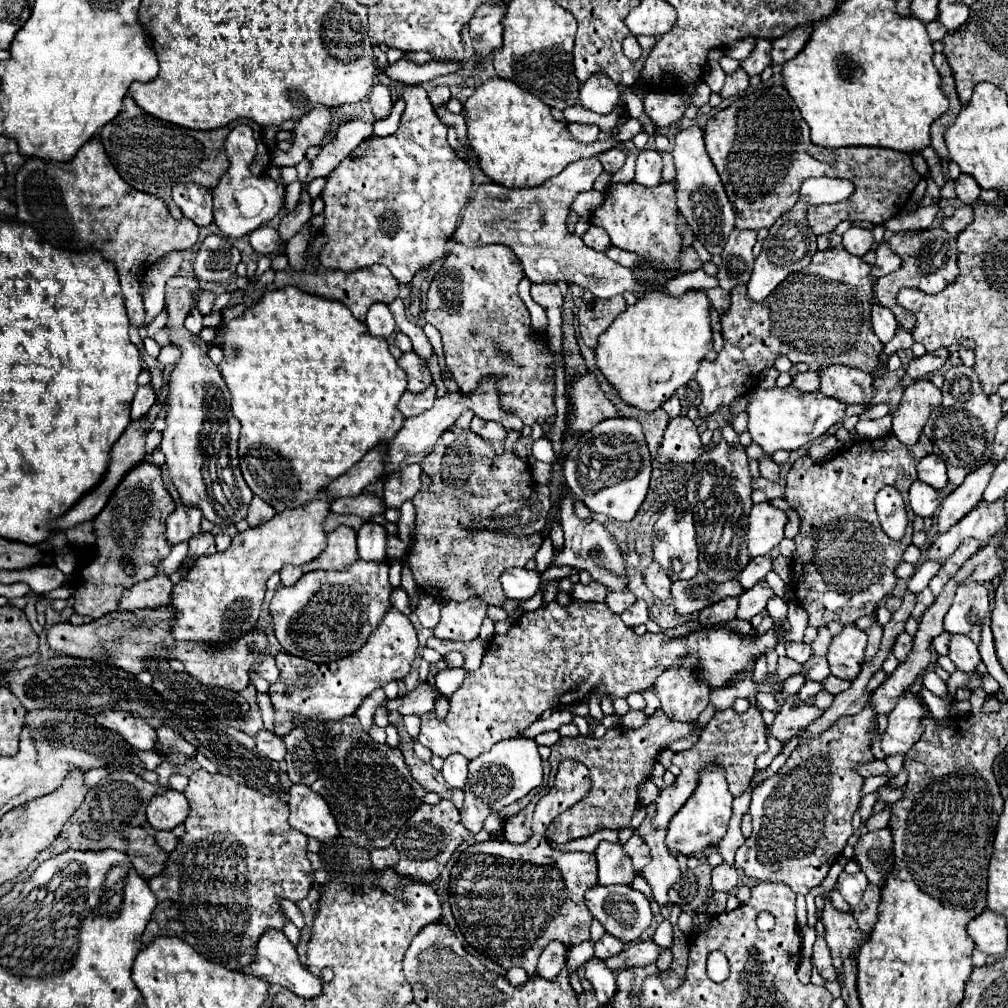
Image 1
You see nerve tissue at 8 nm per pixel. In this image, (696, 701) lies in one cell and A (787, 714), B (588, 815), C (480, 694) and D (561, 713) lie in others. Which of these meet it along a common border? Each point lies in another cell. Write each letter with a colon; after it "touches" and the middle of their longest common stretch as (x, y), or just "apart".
A: apart
B: touches (674, 719)
C: touches (679, 664)
D: apart

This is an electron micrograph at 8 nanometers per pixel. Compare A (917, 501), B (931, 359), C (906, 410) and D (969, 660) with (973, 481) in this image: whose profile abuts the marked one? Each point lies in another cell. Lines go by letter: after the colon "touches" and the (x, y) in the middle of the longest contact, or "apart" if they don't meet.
A: touches (938, 507)
B: apart
C: apart
D: apart

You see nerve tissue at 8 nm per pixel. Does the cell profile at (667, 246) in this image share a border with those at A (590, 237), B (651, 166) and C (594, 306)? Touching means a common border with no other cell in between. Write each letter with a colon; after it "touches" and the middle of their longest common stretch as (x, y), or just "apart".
A: touches (604, 231)
B: touches (645, 185)
C: apart

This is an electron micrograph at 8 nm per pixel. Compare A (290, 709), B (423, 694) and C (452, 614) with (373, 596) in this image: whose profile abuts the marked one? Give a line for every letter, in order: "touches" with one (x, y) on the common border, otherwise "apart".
A: touches (340, 656)
B: apart
C: apart

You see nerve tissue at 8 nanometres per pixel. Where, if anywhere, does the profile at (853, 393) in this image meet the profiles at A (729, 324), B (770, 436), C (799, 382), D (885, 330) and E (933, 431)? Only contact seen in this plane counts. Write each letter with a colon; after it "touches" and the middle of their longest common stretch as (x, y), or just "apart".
A: touches (844, 365)
B: touches (833, 397)
C: touches (819, 381)
D: apart
E: apart

